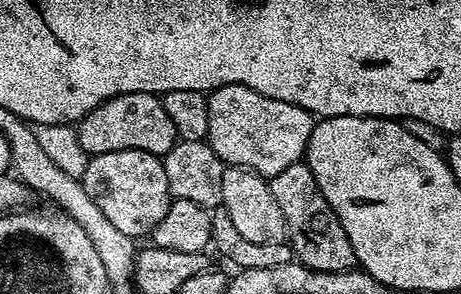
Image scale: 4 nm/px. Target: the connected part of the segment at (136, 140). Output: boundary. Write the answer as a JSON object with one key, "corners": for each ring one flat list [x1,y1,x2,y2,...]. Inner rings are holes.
{"corners":[[152,92,119,94,103,101,88,112,76,125,79,146,90,156,111,154,115,150,143,150,164,158,178,142,175,122,163,110,161,96]]}

